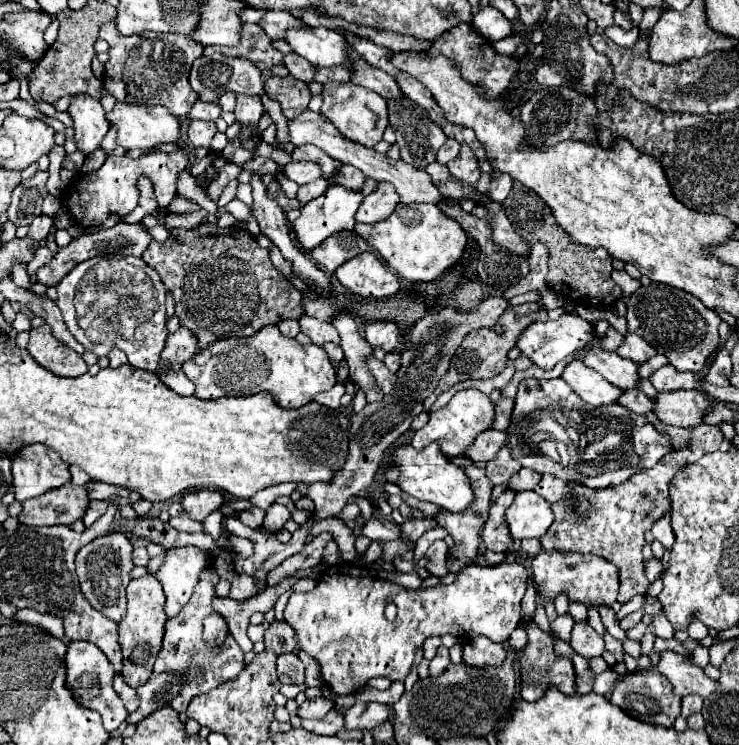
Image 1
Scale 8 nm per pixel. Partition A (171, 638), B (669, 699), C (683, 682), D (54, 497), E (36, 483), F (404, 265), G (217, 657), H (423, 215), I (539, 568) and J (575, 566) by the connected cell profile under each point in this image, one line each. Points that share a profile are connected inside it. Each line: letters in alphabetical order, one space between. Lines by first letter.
A G
B
C
D
E
F H
I J

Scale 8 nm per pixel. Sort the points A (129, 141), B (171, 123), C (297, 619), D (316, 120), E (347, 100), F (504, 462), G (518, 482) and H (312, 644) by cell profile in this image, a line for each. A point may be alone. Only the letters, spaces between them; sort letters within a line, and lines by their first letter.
A B
C H
D
E
F
G

